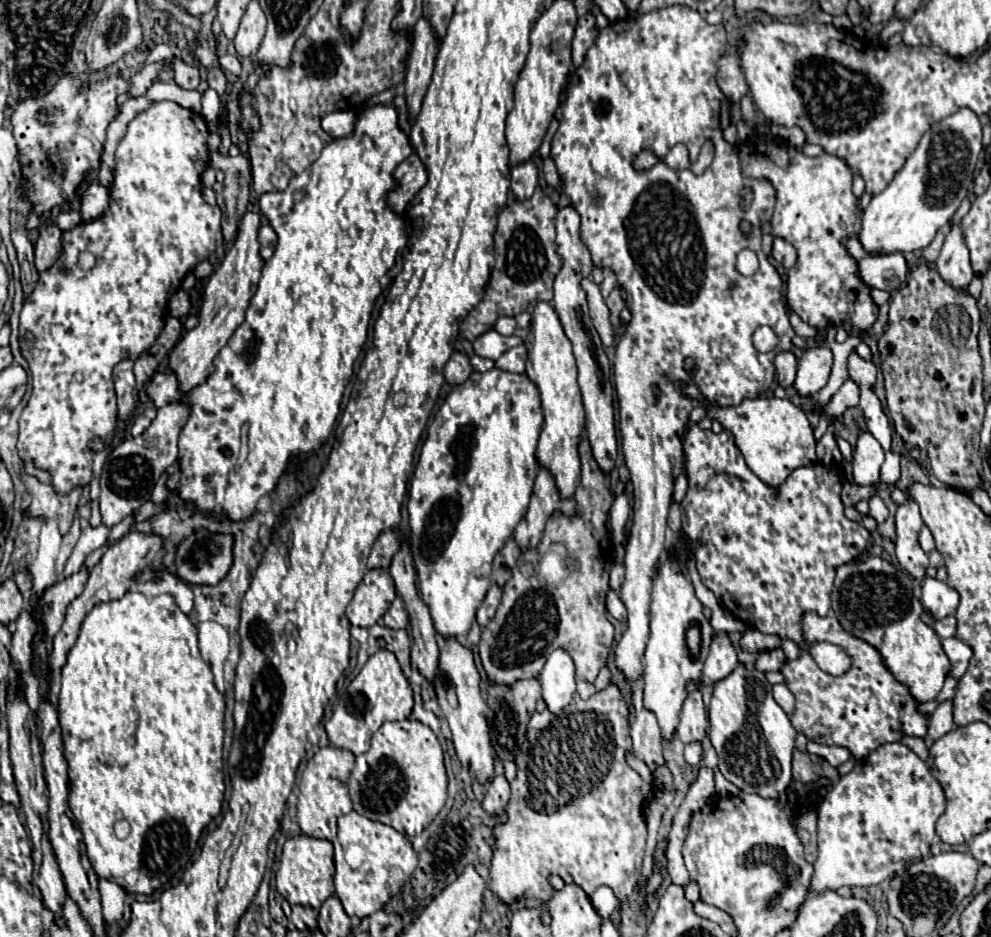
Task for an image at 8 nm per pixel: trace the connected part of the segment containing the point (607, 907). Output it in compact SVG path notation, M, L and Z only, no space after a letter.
M599 886L597 890L590 896L591 903L603 918L609 918L611 912L617 908L619 900L617 896L613 894L613 890L609 886Z

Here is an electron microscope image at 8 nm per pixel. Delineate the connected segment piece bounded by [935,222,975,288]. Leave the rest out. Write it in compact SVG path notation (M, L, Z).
M959 222L951 224L951 230L945 236L945 244L935 264L937 264L939 274L947 282L951 282L951 286L967 288L971 278L975 276L971 262L969 262L969 248L963 240L963 230Z

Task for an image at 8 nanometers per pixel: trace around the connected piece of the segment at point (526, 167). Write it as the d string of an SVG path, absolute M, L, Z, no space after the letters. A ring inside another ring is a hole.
M525 160L521 164L511 166L511 190L519 200L531 198L537 186L537 166L533 160Z

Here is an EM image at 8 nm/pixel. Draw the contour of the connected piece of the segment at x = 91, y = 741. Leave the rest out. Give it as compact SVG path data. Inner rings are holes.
M129 590L123 598L97 604L83 620L79 638L67 654L67 662L61 668L61 692L59 692L59 724L63 728L65 760L69 766L71 794L69 808L83 832L83 842L87 846L87 856L93 864L97 876L117 882L121 888L135 894L151 894L161 888L169 878L187 866L191 860L203 828L221 812L225 782L223 782L223 724L225 724L225 696L217 690L211 666L203 660L197 644L197 626L187 614L183 614L171 594L145 596L139 590ZM117 820L127 820L131 832L125 840L119 840L113 832Z

